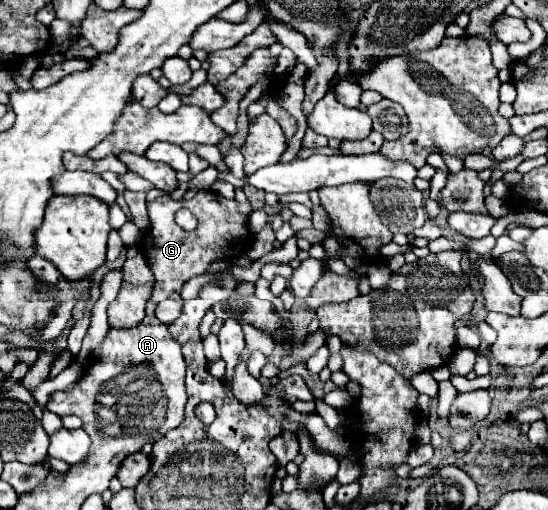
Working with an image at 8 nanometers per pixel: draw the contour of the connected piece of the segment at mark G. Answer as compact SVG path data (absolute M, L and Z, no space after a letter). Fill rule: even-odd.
M198 191L196 197L190 201L184 201L184 199L174 201L170 195L162 195L148 203L148 215L150 215L150 229L146 231L140 251L156 275L156 285L152 291L152 299L156 303L168 299L174 291L180 293L182 285L196 275L204 275L206 267L212 261L242 253L248 247L252 237L248 227L248 217L238 213L236 201L224 199L216 191L212 193ZM182 207L188 207L196 215L198 219L196 231L184 231L176 225L174 213Z

